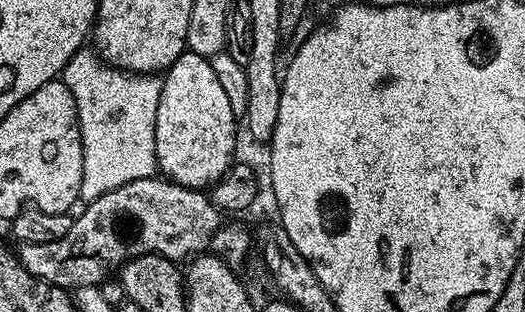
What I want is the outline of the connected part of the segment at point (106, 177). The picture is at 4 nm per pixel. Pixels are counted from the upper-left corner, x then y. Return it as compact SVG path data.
M93 49L78 50L62 69L60 80L72 92L78 109L78 127L82 137L82 183L80 198L83 203L94 202L104 192L112 192L132 180L155 177L156 160L156 108L160 104L162 78L153 74L131 74L103 62Z

